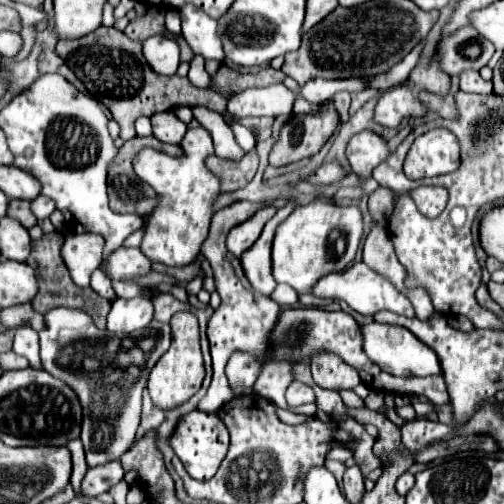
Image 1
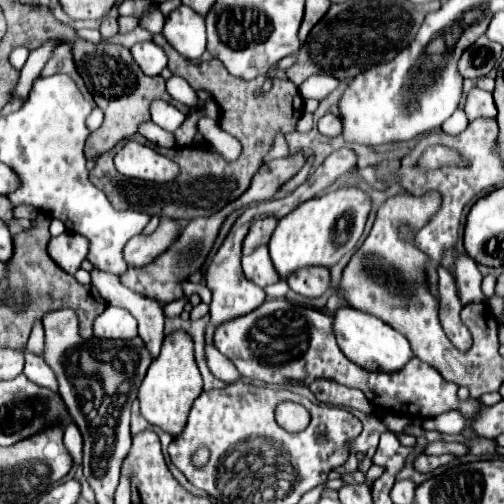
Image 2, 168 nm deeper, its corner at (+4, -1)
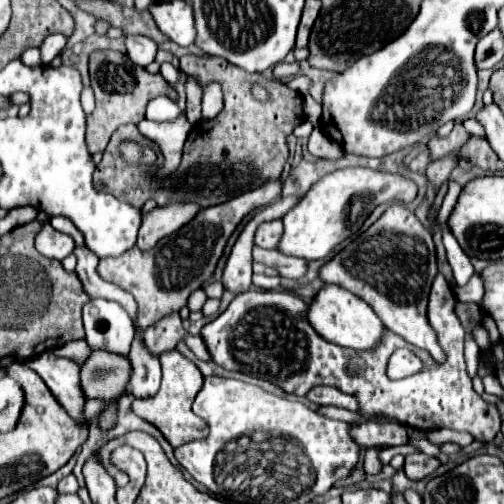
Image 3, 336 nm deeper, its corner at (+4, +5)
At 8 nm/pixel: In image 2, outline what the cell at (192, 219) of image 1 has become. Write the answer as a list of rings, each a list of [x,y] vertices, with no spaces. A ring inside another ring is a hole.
[[[126,142],[114,156],[114,166],[120,174],[146,182],[168,182],[178,172],[170,158],[138,142]]]

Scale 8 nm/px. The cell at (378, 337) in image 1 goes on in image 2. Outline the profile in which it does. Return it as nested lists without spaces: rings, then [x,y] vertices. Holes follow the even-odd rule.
[[[340,306],[332,314],[332,318],[334,318],[332,330],[334,330],[334,336],[338,340],[340,350],[344,352],[344,356],[348,360],[352,360],[354,364],[358,364],[358,366],[362,366],[366,370],[396,372],[400,366],[406,364],[408,358],[414,356],[414,352],[410,352],[412,348],[410,348],[408,340],[400,332],[396,332],[388,324],[380,322],[376,316],[372,316],[368,312],[356,310],[352,306]]]

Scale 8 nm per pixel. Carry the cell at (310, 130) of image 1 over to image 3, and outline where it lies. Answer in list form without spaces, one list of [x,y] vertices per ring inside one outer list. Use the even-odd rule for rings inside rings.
[[[276,178],[276,180],[268,180],[264,186],[252,190],[248,194],[242,194],[240,198],[234,198],[232,202],[204,208],[194,216],[192,222],[184,224],[178,232],[162,238],[152,250],[142,252],[134,246],[132,250],[124,252],[118,258],[100,260],[98,274],[104,280],[122,286],[136,298],[136,302],[138,302],[136,324],[144,330],[144,328],[152,326],[154,322],[158,322],[162,316],[186,306],[190,292],[198,290],[206,280],[210,280],[210,276],[216,268],[216,262],[224,252],[226,240],[236,230],[240,220],[250,210],[270,204],[280,194],[282,194],[282,180]]]

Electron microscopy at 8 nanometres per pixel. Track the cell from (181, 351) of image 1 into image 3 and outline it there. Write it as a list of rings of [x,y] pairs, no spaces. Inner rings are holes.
[[[176,348],[162,352],[160,362],[162,362],[160,390],[152,398],[136,398],[132,402],[132,410],[140,418],[152,422],[166,436],[166,440],[172,444],[172,448],[178,448],[190,440],[204,438],[208,434],[208,426],[204,424],[204,420],[192,412],[192,402],[202,388],[202,374],[200,374],[198,366],[192,360],[188,360],[186,356],[182,356]]]

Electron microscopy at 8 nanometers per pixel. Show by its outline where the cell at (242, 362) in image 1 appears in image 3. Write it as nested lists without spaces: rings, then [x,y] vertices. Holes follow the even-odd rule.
[[[442,274],[434,278],[428,318],[438,334],[438,342],[448,354],[448,362],[436,364],[428,352],[402,342],[400,336],[388,330],[384,342],[376,350],[358,352],[352,348],[342,348],[316,334],[310,326],[306,314],[308,304],[292,292],[262,292],[248,290],[236,296],[230,306],[212,322],[202,328],[202,338],[210,350],[216,364],[226,370],[238,370],[264,378],[284,388],[290,394],[304,396],[312,386],[328,384],[336,386],[346,394],[352,394],[360,402],[364,414],[384,414],[396,418],[400,424],[412,426],[416,430],[428,432],[434,428],[452,428],[460,432],[470,432],[480,442],[490,442],[502,426],[500,412],[496,404],[488,404],[472,388],[472,380],[466,374],[464,362],[464,340],[466,330],[454,310],[456,296]],[[408,348],[424,364],[424,368],[408,378],[390,380],[386,366],[394,350]]]

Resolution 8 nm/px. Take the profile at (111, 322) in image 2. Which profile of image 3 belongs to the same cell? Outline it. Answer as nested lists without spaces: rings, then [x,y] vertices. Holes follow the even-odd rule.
[[[102,298],[88,302],[84,306],[84,330],[90,348],[104,348],[128,356],[134,340],[134,324],[118,302]]]

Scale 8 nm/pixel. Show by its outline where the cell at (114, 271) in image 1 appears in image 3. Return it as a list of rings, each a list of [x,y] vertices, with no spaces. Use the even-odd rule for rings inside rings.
[[[168,204],[162,208],[154,208],[150,214],[144,214],[136,246],[140,250],[154,248],[160,238],[188,224],[196,216],[198,210],[200,206],[196,204]]]

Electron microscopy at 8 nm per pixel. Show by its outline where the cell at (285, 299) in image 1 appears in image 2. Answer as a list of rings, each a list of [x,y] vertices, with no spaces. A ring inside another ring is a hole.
[[[280,280],[280,282],[276,282],[276,284],[270,284],[268,288],[264,288],[268,300],[272,300],[272,298],[284,298],[288,290],[290,290],[290,288],[288,288],[288,284],[286,284],[284,280]]]

